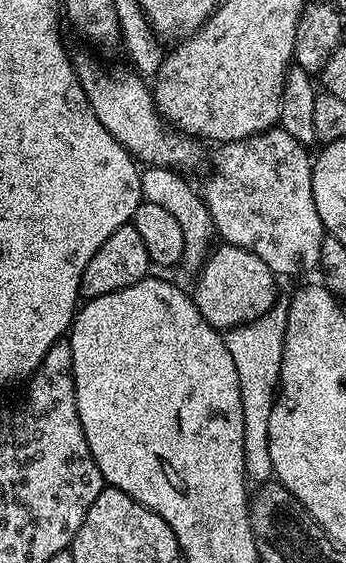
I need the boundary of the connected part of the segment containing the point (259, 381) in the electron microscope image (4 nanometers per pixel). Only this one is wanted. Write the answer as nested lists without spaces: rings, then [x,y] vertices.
[[[272,309],[251,323],[228,330],[225,335],[233,366],[237,369],[237,381],[241,385],[241,413],[245,417],[245,473],[255,485],[268,482],[275,474],[273,460],[269,457],[269,413],[273,413],[280,390],[286,328],[286,310]]]

